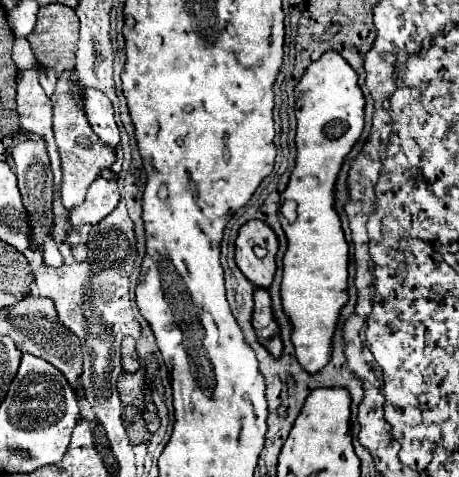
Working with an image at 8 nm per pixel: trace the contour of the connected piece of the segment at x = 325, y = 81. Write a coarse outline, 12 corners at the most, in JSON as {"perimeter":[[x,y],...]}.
{"perimeter":[[338,52],[302,74],[282,306],[306,372],[348,302],[336,178],[364,130]]}

